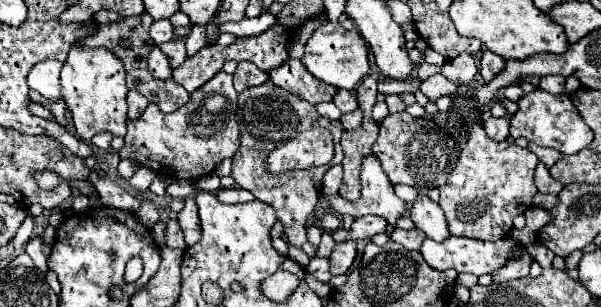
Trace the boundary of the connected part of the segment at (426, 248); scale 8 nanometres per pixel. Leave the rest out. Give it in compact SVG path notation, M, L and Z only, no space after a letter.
M450 236L444 242L432 242L430 238L426 238L422 242L422 256L426 260L428 266L432 266L434 270L448 270L454 268L456 272L470 272L476 276L482 274L492 274L496 268L504 266L504 262L508 258L518 256L518 248L522 248L520 242L516 242L514 238L502 238L498 242L484 242L484 240L472 240L472 238L460 238L460 236Z

